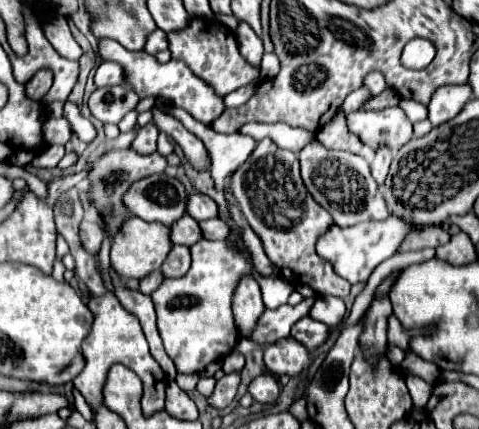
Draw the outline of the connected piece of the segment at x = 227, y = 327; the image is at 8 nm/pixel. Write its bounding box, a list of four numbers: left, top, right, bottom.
[151,239,251,373]

